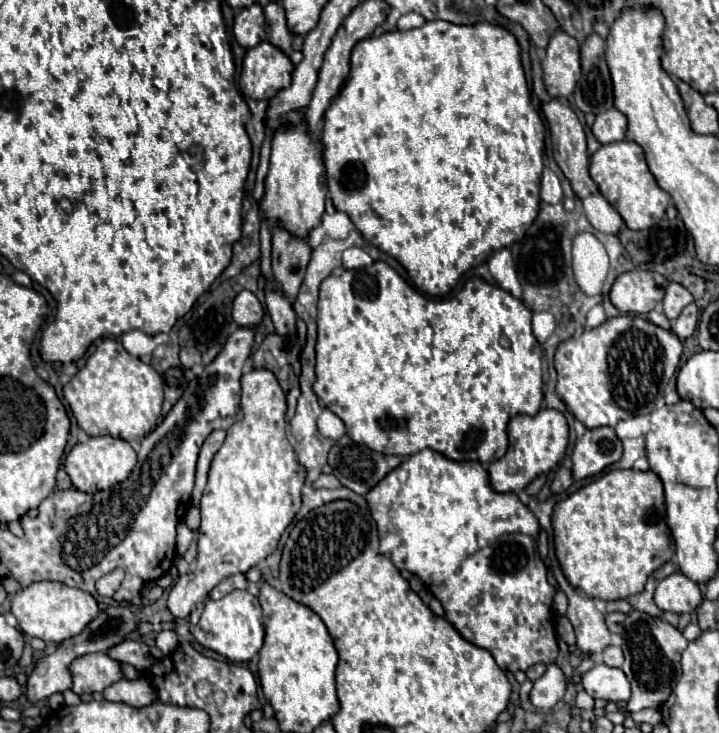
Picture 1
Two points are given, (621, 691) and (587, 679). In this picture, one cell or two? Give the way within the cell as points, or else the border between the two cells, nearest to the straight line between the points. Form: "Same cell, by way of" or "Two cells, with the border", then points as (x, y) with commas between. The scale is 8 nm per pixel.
Same cell, by way of (605, 685)

